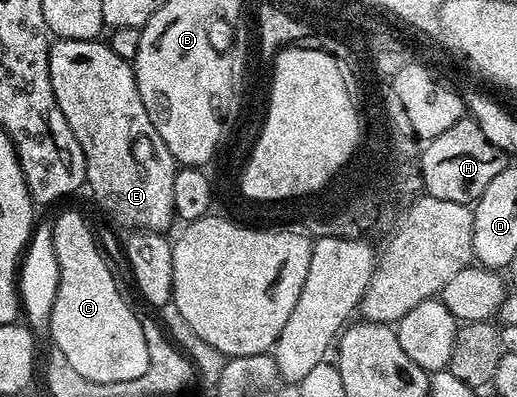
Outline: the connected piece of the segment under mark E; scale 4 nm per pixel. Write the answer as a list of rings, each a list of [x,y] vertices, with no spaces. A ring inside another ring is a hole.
[[[57,38],[49,46],[49,73],[51,90],[55,90],[55,102],[59,102],[59,110],[63,110],[63,118],[67,118],[71,134],[75,134],[83,150],[87,188],[93,191],[94,198],[119,223],[130,224],[133,230],[161,232],[169,223],[174,223],[175,174],[179,165],[171,150],[167,150],[163,138],[159,138],[155,126],[151,126],[151,118],[147,118],[143,98],[139,98],[134,65],[119,58],[119,54],[115,54],[115,50],[111,50],[108,43],[100,39]]]

